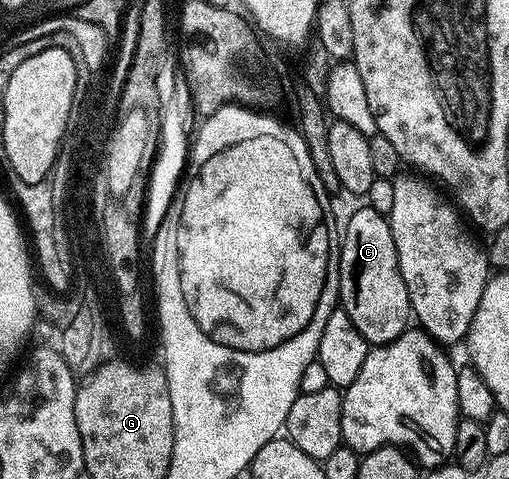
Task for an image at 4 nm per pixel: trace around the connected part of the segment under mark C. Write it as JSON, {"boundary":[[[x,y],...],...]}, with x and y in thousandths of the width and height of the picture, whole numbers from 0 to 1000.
{"boundary":[[[709,428],[686,453],[684,476],[672,482],[664,624],[703,695],[727,720],[764,716],[804,689],[809,639],[798,587],[790,587],[770,480],[760,455],[721,428]]]}

